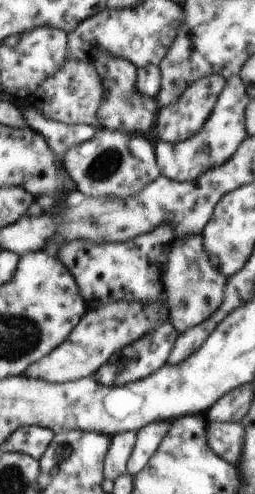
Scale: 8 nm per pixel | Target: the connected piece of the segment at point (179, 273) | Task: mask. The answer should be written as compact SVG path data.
M202 235L176 241L162 272L164 294L169 302L169 322L179 333L199 326L201 320L219 310L225 296L226 278L215 270L203 252Z

